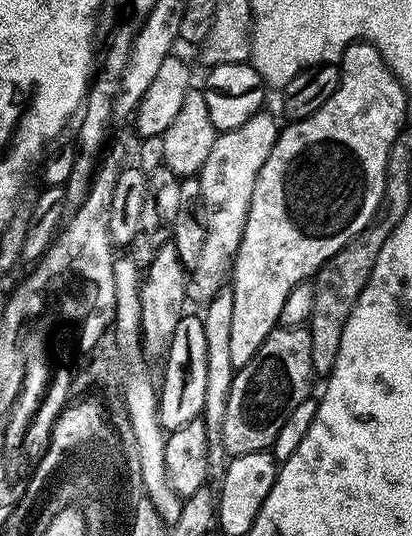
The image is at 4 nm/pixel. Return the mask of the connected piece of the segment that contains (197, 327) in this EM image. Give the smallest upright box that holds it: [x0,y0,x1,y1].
[159,316,209,432]

